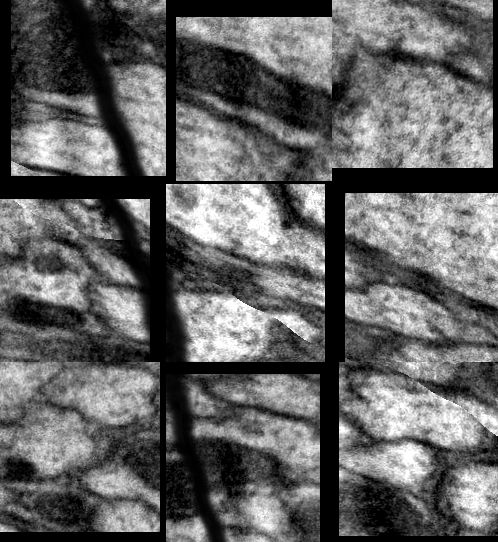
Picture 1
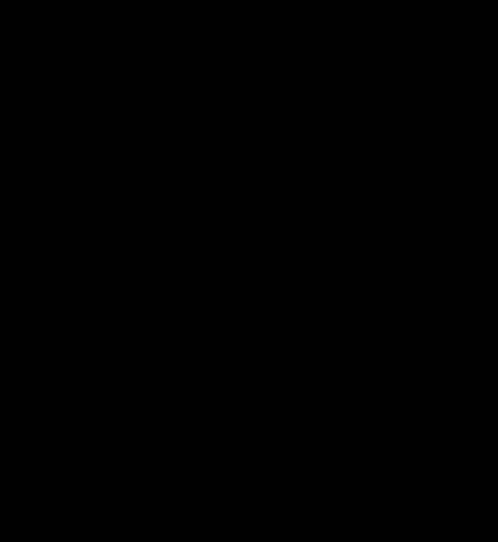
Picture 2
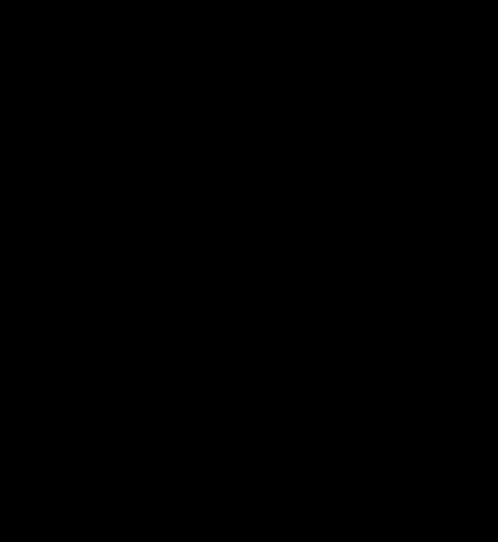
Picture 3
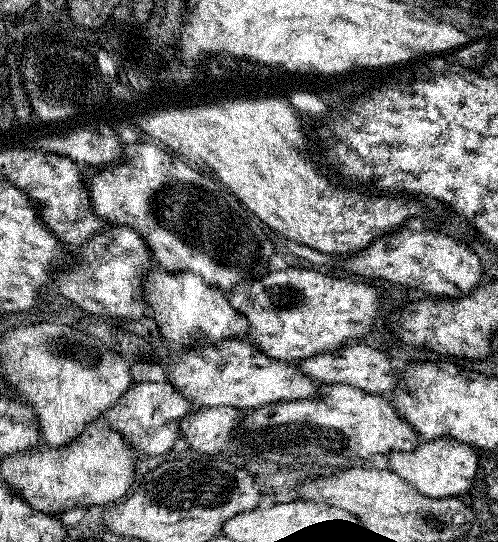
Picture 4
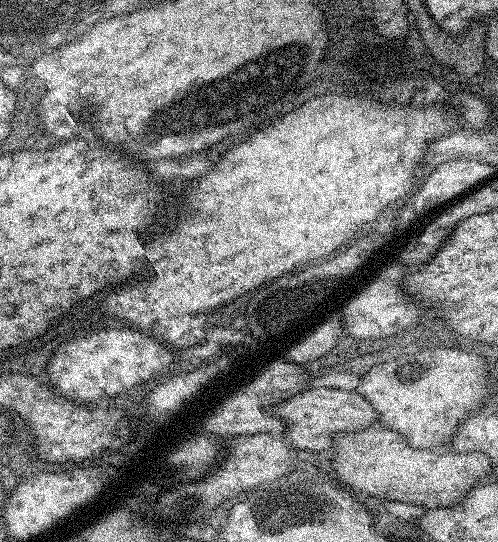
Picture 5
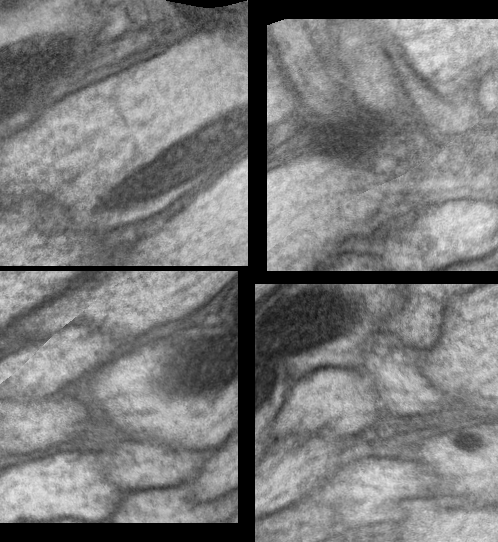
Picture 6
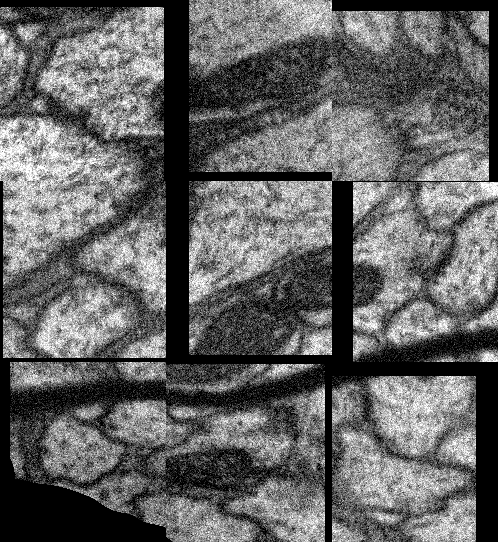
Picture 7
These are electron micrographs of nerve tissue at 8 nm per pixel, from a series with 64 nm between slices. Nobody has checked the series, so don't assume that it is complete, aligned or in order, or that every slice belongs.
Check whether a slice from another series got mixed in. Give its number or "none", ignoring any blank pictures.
none

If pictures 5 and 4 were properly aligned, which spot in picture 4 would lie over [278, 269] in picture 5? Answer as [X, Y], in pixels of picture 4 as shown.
[245, 197]

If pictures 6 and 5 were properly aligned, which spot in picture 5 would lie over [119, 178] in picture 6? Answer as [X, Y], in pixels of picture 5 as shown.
[148, 111]

